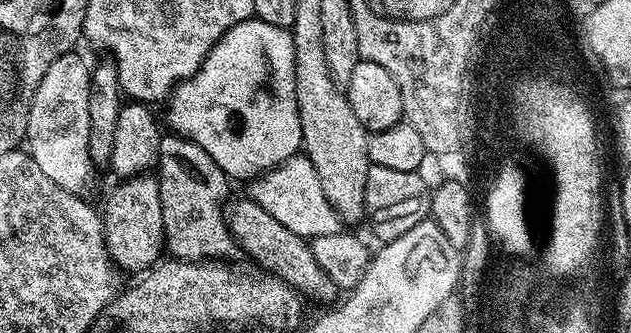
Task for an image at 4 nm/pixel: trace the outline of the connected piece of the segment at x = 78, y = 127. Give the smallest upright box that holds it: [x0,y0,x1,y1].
[25,54,95,193]

